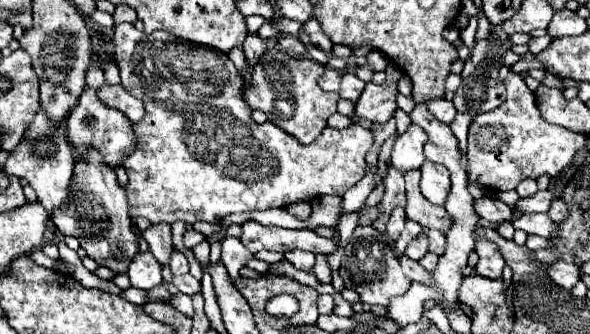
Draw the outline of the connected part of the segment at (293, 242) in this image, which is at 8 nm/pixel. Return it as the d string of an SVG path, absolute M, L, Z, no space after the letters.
M247 221L241 225L243 235L239 237L243 245L251 251L289 251L289 249L305 249L311 253L333 253L335 243L319 237L311 229L281 229L281 227L265 227L255 221Z

